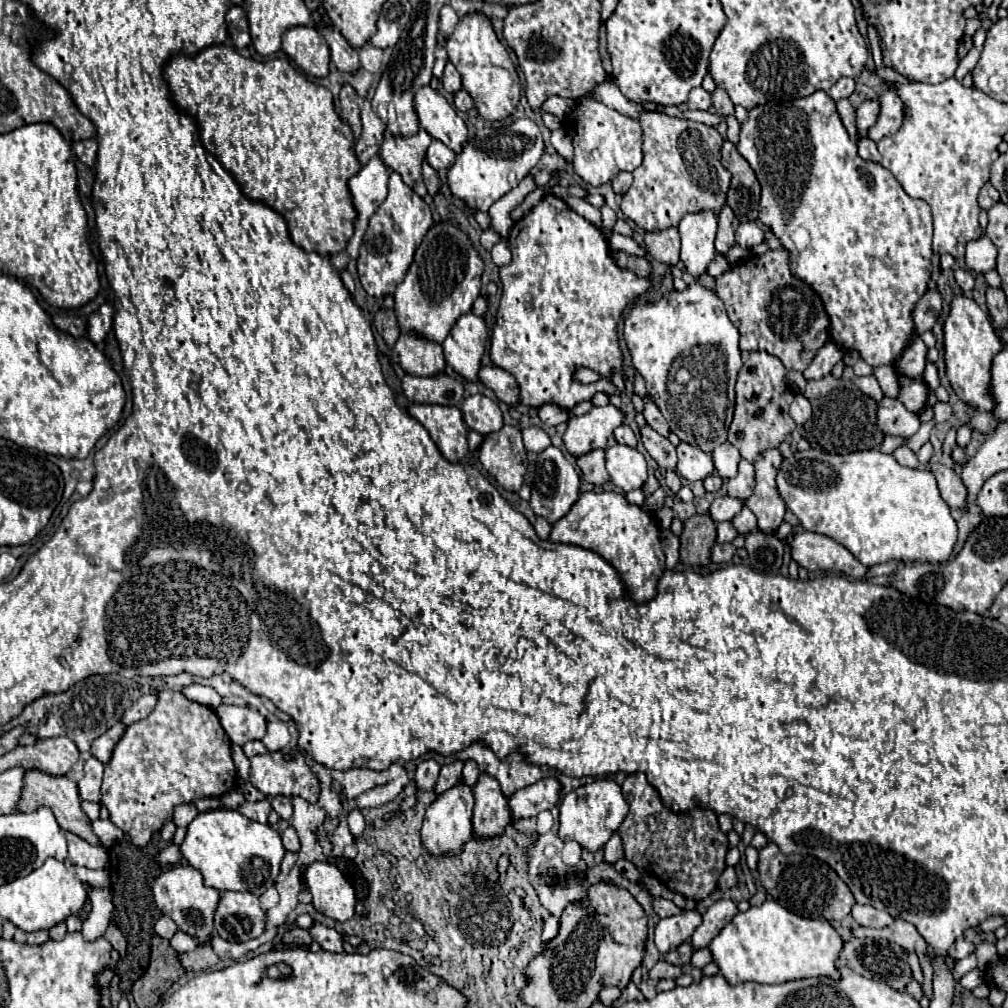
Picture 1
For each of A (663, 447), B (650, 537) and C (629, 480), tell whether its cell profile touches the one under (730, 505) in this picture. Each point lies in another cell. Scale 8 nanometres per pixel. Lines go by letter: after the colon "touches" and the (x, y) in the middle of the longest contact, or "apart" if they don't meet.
A: apart
B: apart
C: apart

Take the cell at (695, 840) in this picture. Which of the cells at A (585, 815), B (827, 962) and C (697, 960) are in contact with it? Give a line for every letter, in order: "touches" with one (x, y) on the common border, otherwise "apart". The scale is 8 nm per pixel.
A: touches (626, 802)
B: apart
C: apart

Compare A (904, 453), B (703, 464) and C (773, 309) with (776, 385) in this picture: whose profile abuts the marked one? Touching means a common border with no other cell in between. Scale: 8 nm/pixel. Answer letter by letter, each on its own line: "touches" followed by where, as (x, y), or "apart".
A: apart
B: apart
C: touches (779, 359)

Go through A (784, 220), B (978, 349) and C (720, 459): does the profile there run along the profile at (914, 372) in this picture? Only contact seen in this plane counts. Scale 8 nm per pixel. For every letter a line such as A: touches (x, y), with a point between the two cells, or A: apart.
A: touches (901, 354)
B: apart
C: apart

